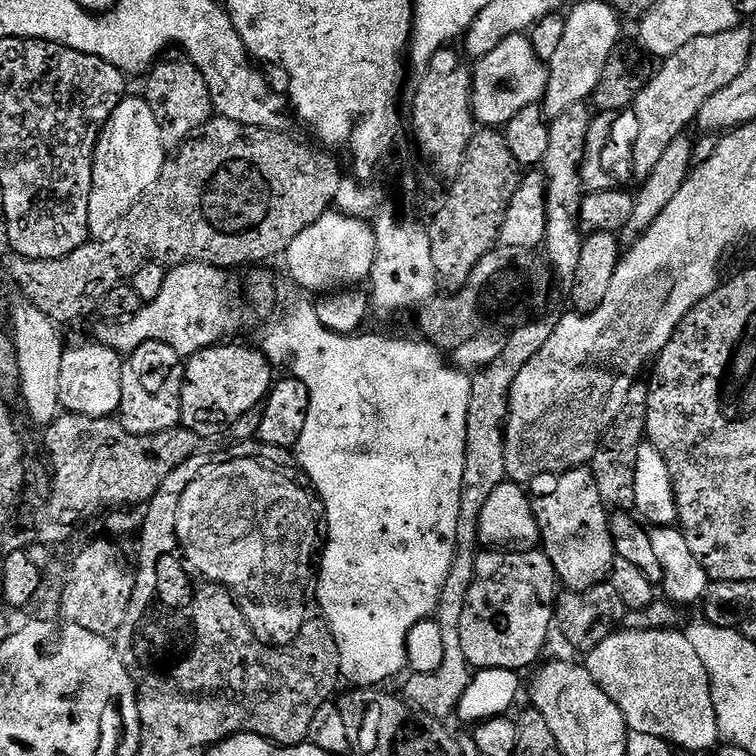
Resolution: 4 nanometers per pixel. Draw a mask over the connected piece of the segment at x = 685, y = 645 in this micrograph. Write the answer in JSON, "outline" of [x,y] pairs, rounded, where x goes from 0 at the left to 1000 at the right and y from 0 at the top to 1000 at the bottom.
{"outline":[[[877,831],[876,833],[816,833],[776,864],[778,889],[807,918],[812,934],[823,939],[828,950],[832,970],[844,974],[865,974],[869,980],[896,984],[910,995],[931,995],[946,991],[952,979],[952,948],[944,939],[942,922],[942,898],[923,870],[923,860],[913,854],[903,835]]]}

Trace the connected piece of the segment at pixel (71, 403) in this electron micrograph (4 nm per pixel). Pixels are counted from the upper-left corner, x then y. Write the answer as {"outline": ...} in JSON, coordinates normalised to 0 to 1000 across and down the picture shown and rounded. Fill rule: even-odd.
{"outline":[[[101,455],[86,459],[82,474],[82,496],[77,521],[85,545],[110,550],[152,552],[161,532],[161,489],[167,485],[160,467],[146,463],[139,455]]]}

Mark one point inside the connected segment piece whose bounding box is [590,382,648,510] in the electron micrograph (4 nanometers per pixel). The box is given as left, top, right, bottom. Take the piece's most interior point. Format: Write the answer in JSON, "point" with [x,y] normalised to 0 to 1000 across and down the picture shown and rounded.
{"point":[811,614]}

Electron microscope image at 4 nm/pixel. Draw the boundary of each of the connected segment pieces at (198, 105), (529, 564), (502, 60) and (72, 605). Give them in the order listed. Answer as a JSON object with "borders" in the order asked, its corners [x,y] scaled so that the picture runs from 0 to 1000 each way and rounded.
{"borders":[[[[247,77],[221,78],[213,78],[194,97],[196,112],[188,120],[188,127],[194,132],[198,146],[204,146],[204,156],[209,156],[209,172],[214,172],[218,197],[231,198],[245,185],[254,184],[274,159],[282,157],[283,144],[278,114],[272,114],[272,103],[267,103],[262,87],[257,87]]],[[[718,728],[702,730],[636,729],[630,738],[630,763],[622,775],[622,786],[614,794],[611,823],[608,824],[611,865],[616,865],[620,880],[630,886],[657,884],[659,886],[688,889],[694,886],[693,884],[701,882],[700,885],[702,885],[716,872],[713,868],[720,862],[725,835],[731,835],[737,792],[735,755]]],[[[697,46],[671,48],[648,71],[628,81],[624,97],[624,152],[635,167],[665,167],[694,140],[714,138],[724,119],[725,86],[706,69]]],[[[138,714],[116,720],[95,741],[90,769],[79,783],[79,815],[85,825],[124,833],[131,841],[152,843],[172,807],[176,758],[159,742],[159,730]]]]}

